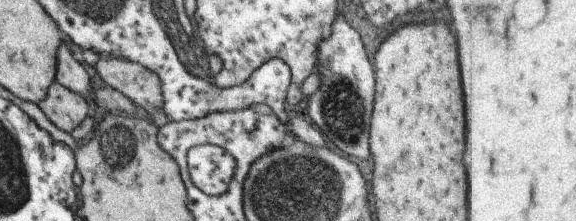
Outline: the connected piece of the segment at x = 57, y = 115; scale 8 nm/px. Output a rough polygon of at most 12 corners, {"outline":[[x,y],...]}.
{"outline":[[56,79],[37,105],[69,133],[88,117],[84,96]]}

